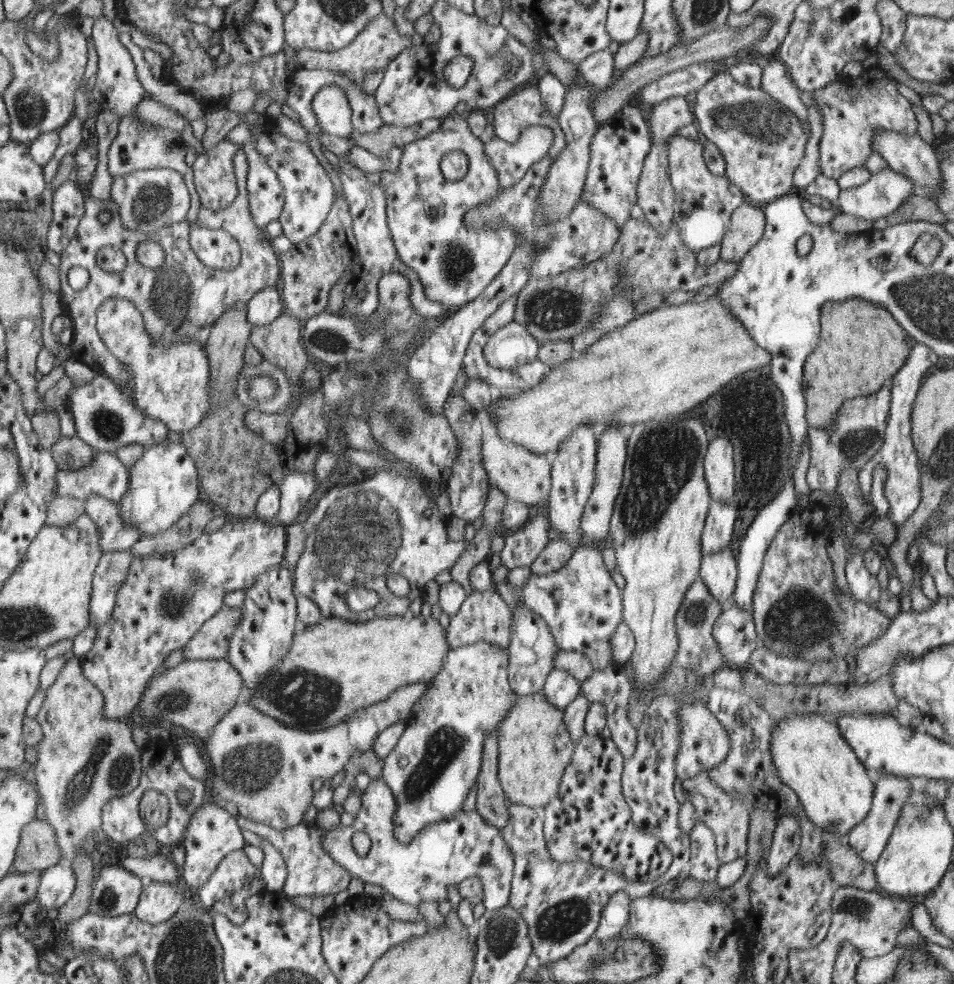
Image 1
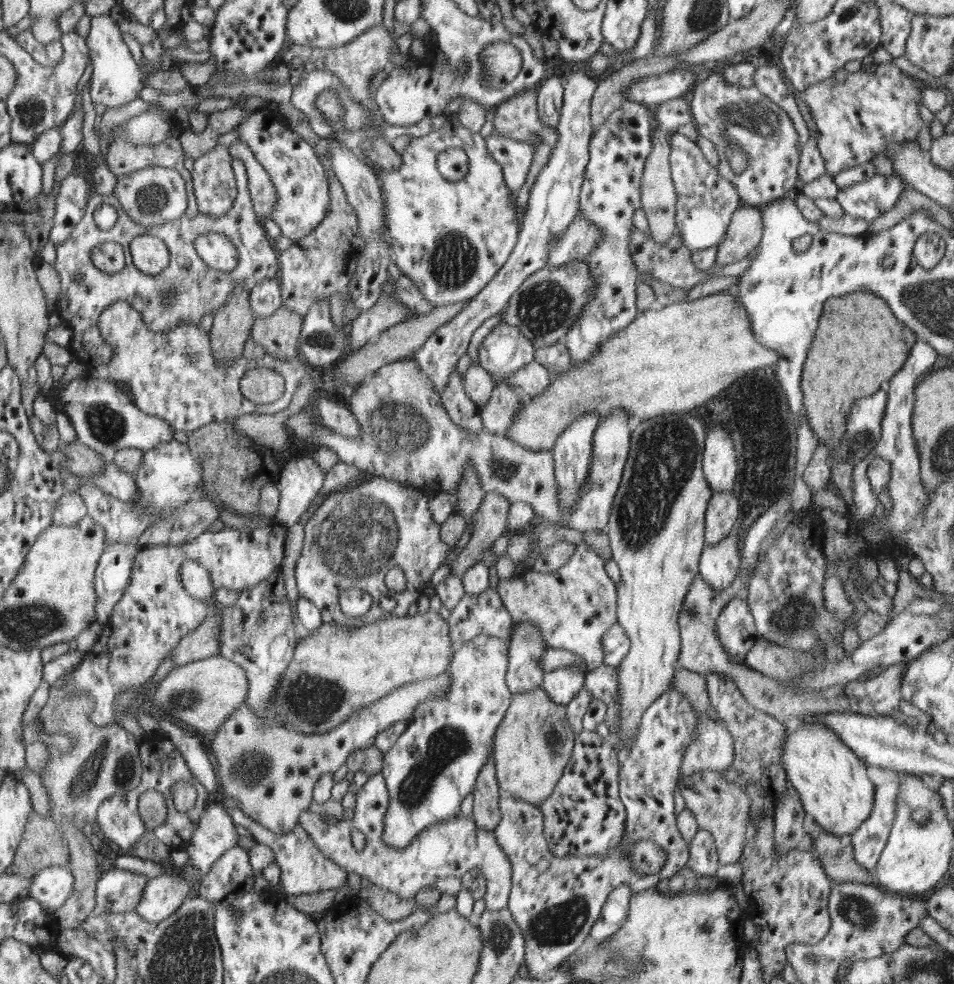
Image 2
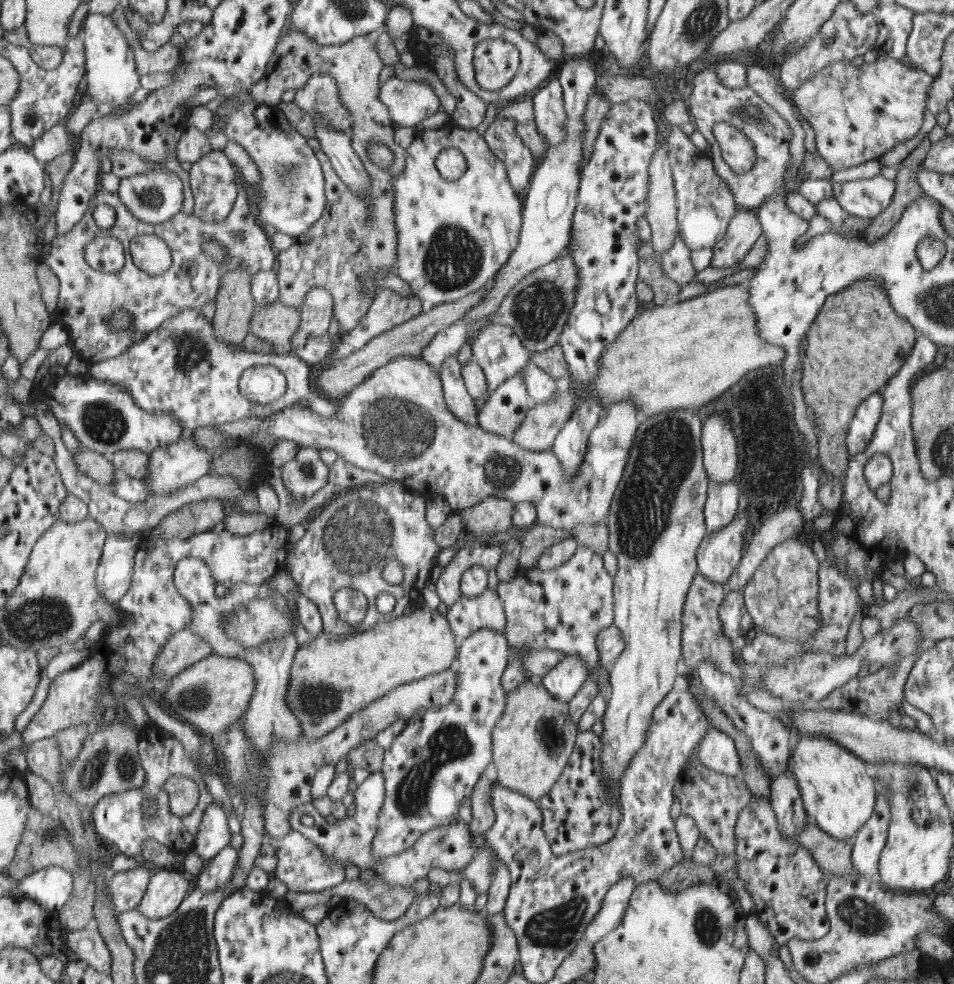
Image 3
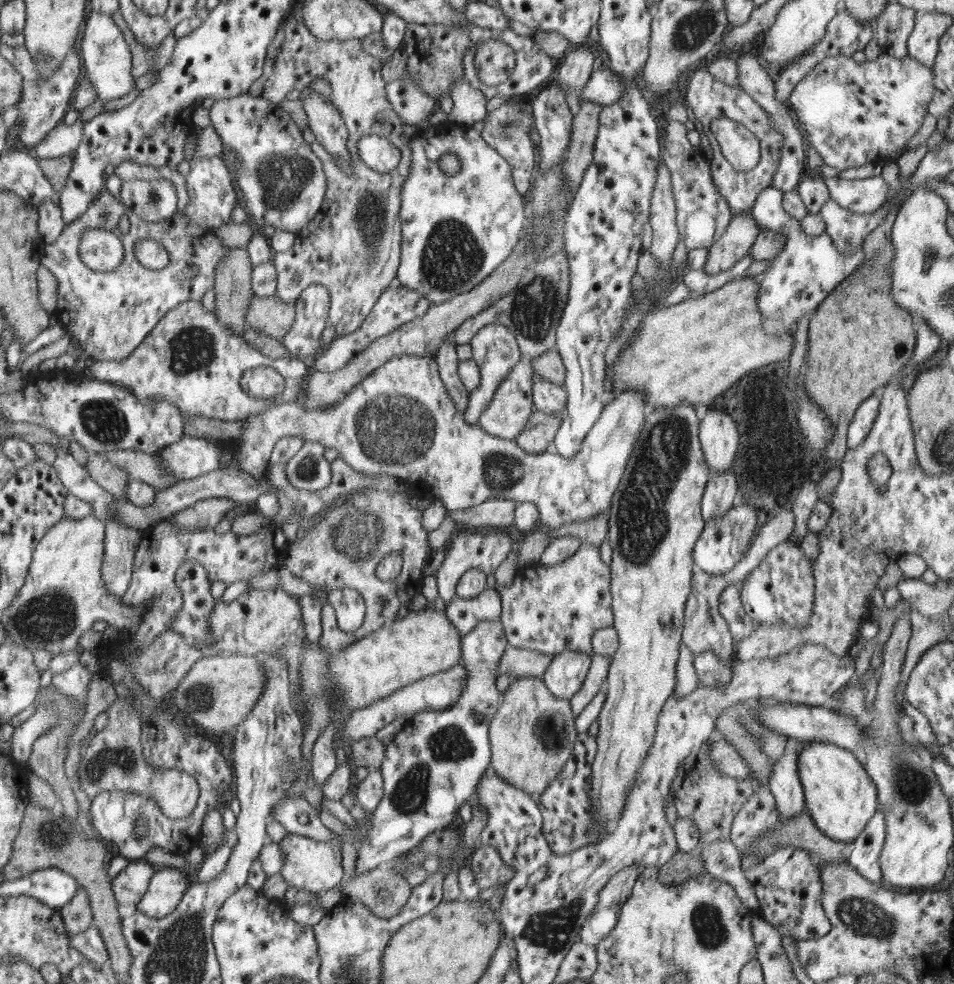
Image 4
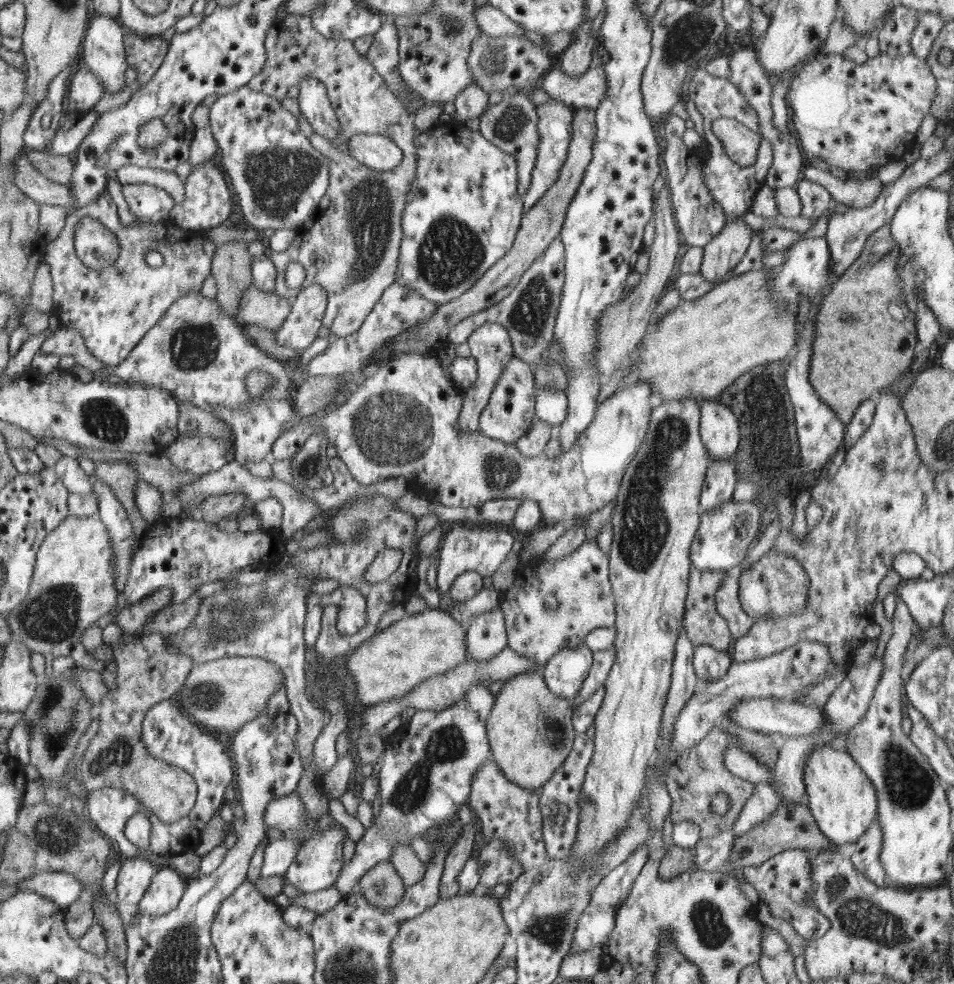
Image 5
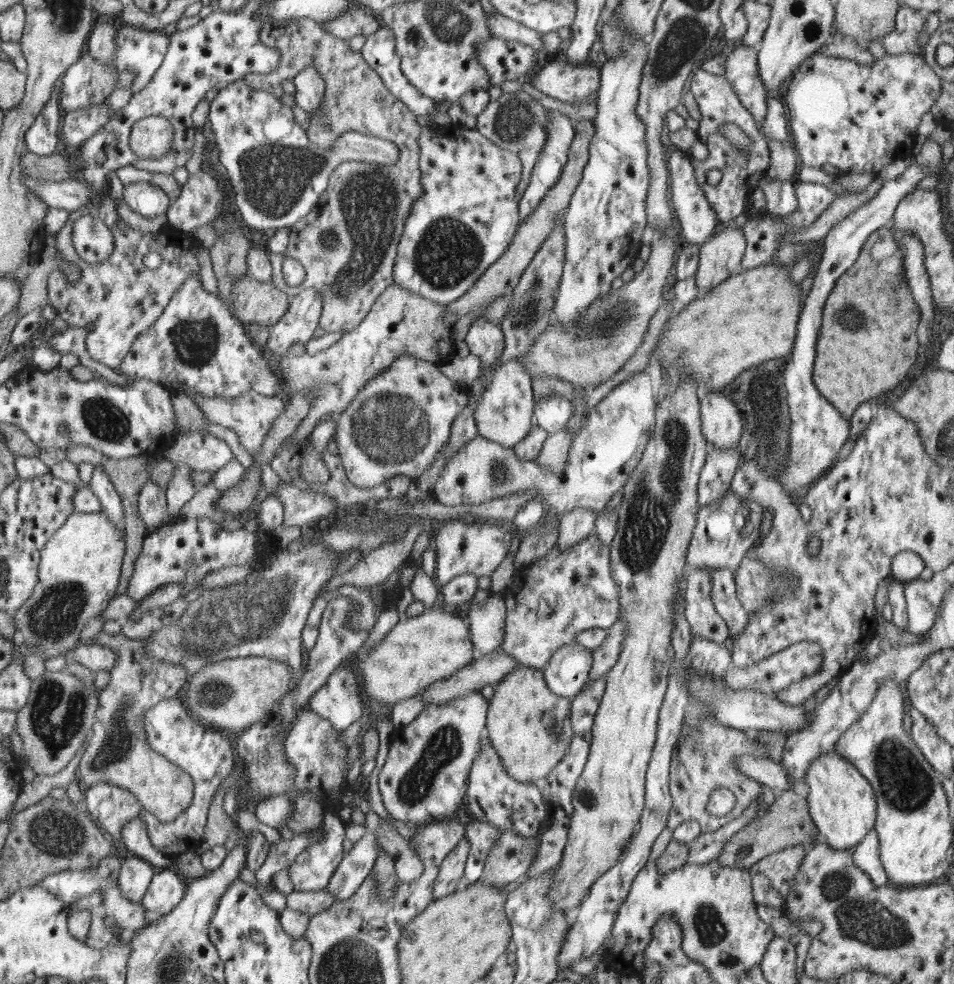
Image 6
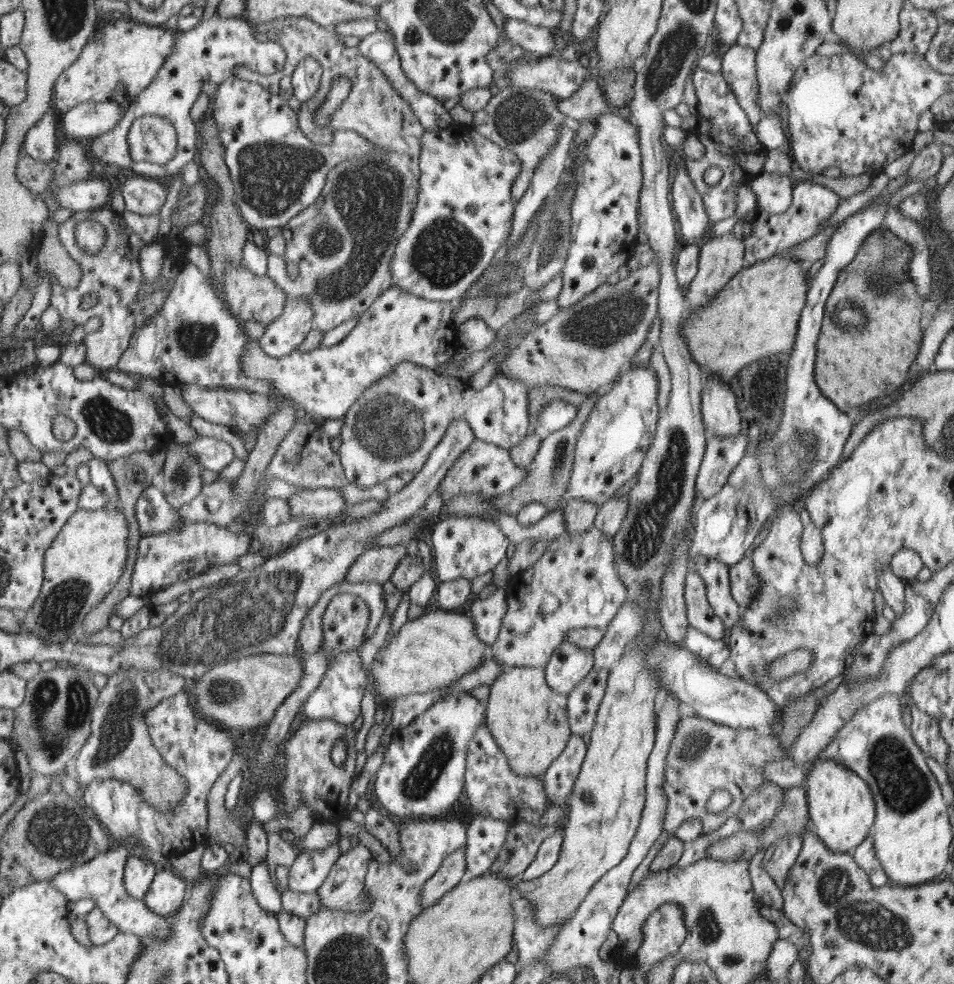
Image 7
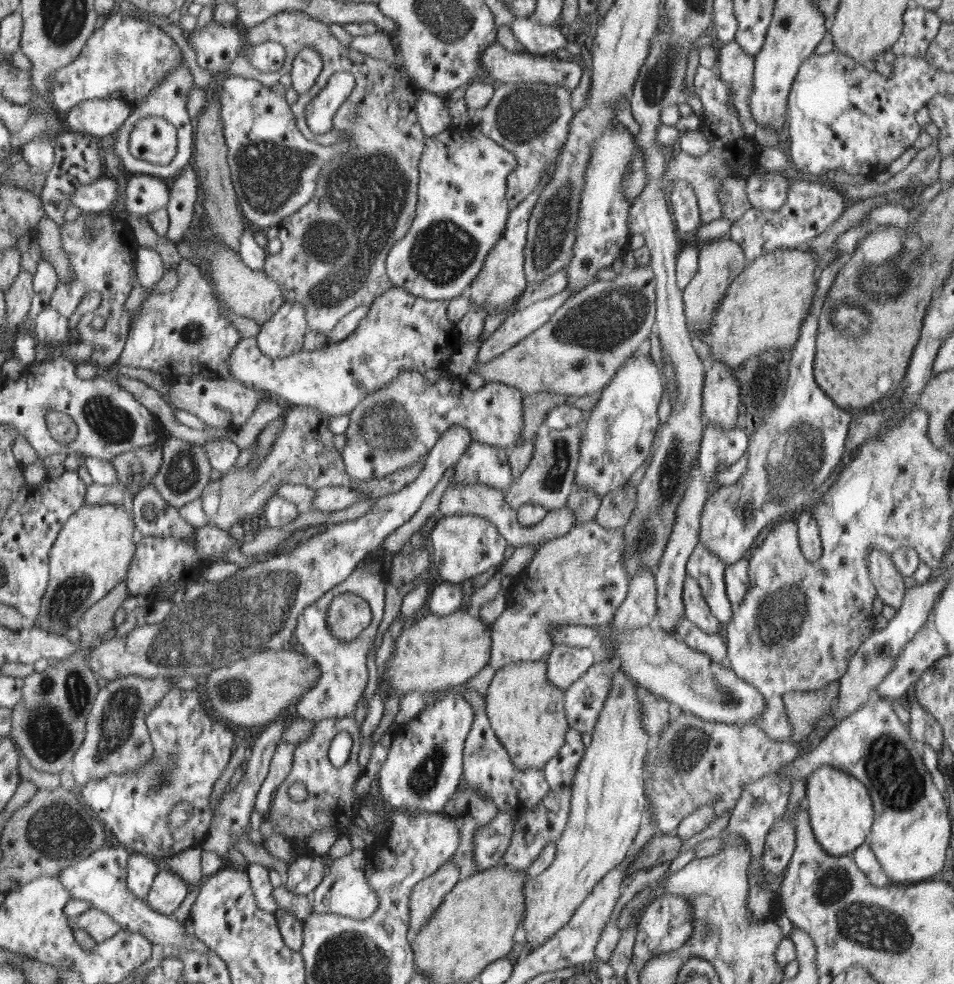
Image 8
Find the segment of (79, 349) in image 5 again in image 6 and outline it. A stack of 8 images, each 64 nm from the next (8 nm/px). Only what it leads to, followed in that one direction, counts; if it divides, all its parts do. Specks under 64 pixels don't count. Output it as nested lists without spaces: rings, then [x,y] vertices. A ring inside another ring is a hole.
[[[92,326],[87,327],[69,327],[63,333],[56,333],[46,342],[41,342],[41,345],[49,345],[52,349],[60,351],[61,355],[72,353],[78,356],[79,362],[95,373],[97,377],[103,378],[109,384],[120,384],[120,386],[128,385],[131,381],[117,370],[102,364],[91,358],[86,348],[85,338]]]

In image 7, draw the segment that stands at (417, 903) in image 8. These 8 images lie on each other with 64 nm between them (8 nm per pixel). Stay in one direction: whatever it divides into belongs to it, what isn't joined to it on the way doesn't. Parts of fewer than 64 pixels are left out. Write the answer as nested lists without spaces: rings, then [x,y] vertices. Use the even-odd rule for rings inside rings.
[[[460,847],[443,861],[439,872],[424,883],[421,904],[424,909],[434,906],[447,892],[454,890],[465,876],[465,848]]]

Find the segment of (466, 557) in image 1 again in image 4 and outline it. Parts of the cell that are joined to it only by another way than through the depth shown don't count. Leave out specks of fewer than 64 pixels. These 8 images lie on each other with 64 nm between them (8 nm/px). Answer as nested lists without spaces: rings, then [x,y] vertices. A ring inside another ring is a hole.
[[[488,499],[464,510],[447,510],[447,516],[457,520],[462,529],[478,530],[479,528],[510,527],[515,521],[515,508],[518,502],[514,500]]]

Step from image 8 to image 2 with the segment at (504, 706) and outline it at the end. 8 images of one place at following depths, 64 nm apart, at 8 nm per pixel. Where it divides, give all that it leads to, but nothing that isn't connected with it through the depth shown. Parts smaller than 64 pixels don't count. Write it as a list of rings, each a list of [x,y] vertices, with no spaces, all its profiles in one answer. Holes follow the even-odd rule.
[[[540,686],[530,692],[515,693],[508,707],[507,714],[495,733],[493,744],[493,758],[495,761],[495,775],[498,777],[499,788],[512,797],[520,798],[530,804],[539,806],[555,791],[556,784],[563,776],[567,765],[571,761],[575,747],[575,730],[567,717],[565,705],[556,704],[548,693]]]

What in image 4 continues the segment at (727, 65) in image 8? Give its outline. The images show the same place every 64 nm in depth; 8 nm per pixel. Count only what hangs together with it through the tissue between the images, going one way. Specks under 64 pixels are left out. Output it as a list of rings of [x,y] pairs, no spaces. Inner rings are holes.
[[[742,55],[736,59],[738,73],[738,86],[742,87],[752,98],[769,114],[772,124],[772,131],[776,129],[783,134],[783,145],[781,148],[779,170],[775,172],[771,186],[783,192],[794,191],[800,182],[800,176],[806,167],[807,152],[804,134],[799,129],[792,110],[788,104],[781,103],[778,99],[778,92],[775,82],[766,72],[766,69],[758,63],[753,55]]]

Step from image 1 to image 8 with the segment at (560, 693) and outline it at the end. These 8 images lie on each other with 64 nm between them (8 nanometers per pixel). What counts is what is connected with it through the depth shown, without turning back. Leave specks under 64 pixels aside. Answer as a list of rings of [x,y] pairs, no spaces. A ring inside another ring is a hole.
[[[563,644],[554,645],[546,663],[548,680],[564,691],[595,664],[590,649]]]

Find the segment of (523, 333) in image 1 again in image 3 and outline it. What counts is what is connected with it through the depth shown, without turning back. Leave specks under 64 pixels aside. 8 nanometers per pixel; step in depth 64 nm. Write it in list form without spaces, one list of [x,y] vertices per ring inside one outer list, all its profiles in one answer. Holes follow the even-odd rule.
[[[488,324],[484,327],[475,338],[471,339],[471,348],[473,352],[473,361],[478,364],[488,382],[487,392],[481,398],[474,399],[477,414],[484,406],[489,394],[500,387],[510,377],[516,375],[518,371],[522,371],[531,362],[529,350],[524,346],[522,340],[513,331],[512,327],[500,324]]]

